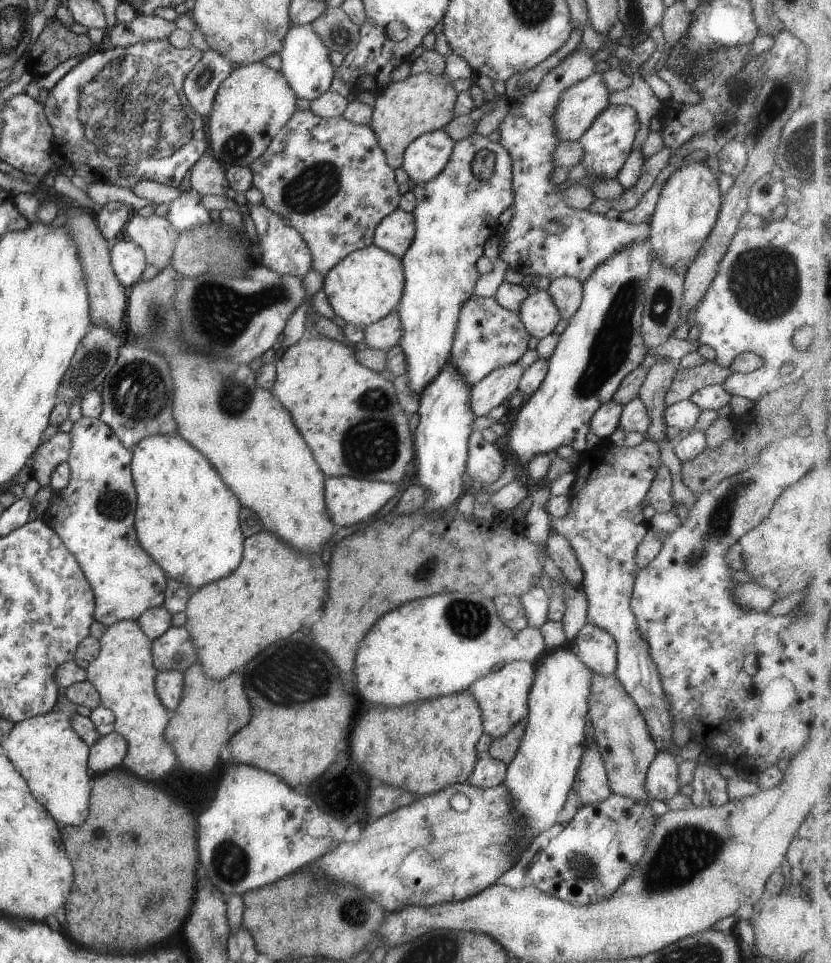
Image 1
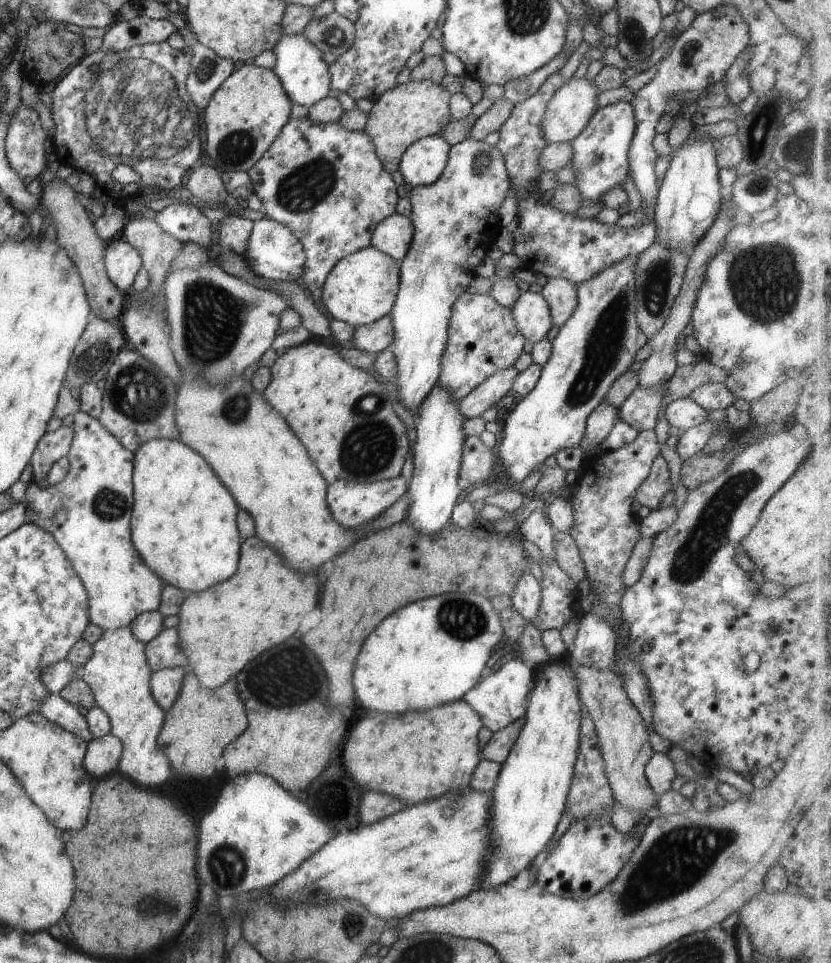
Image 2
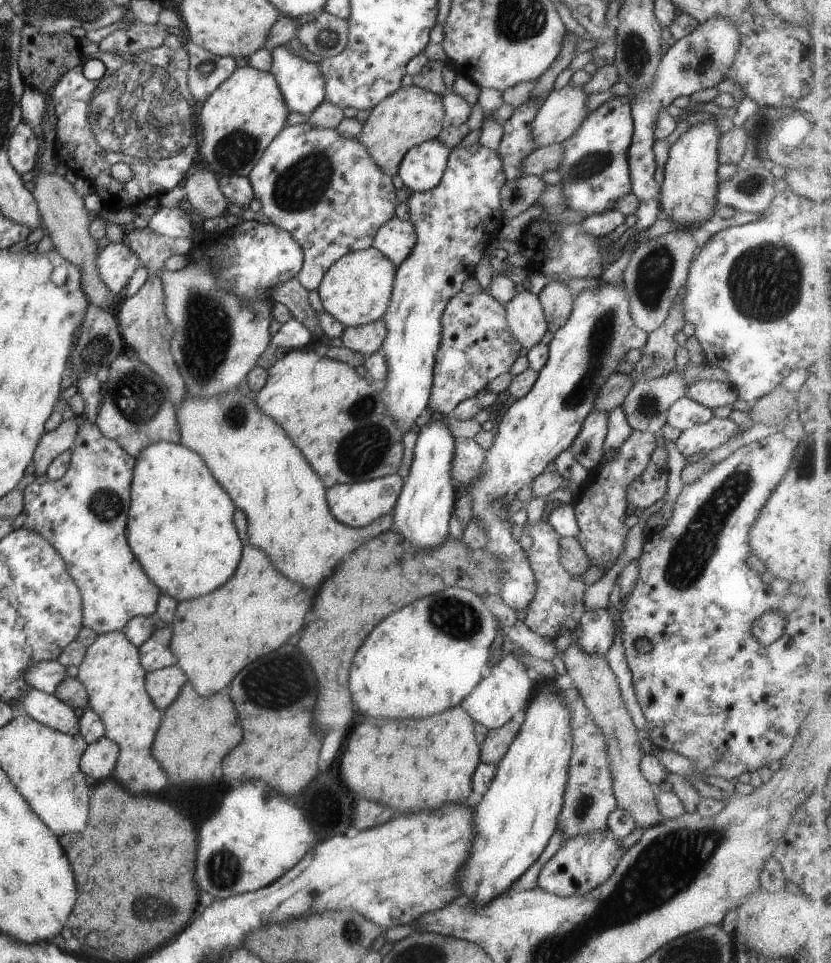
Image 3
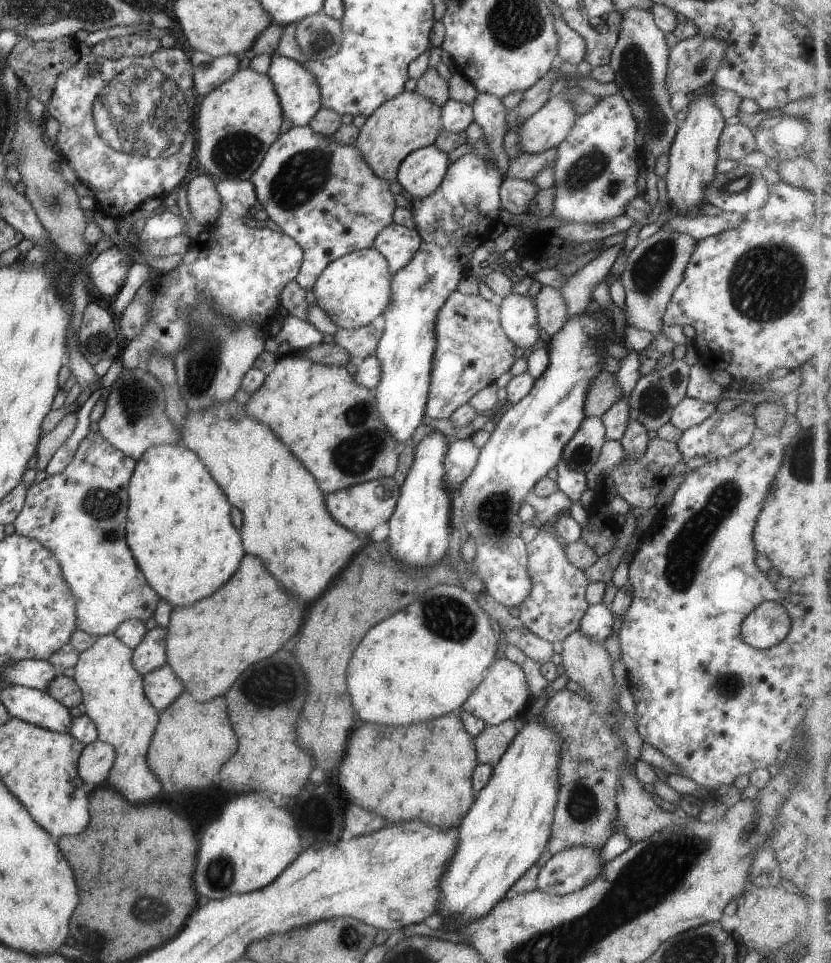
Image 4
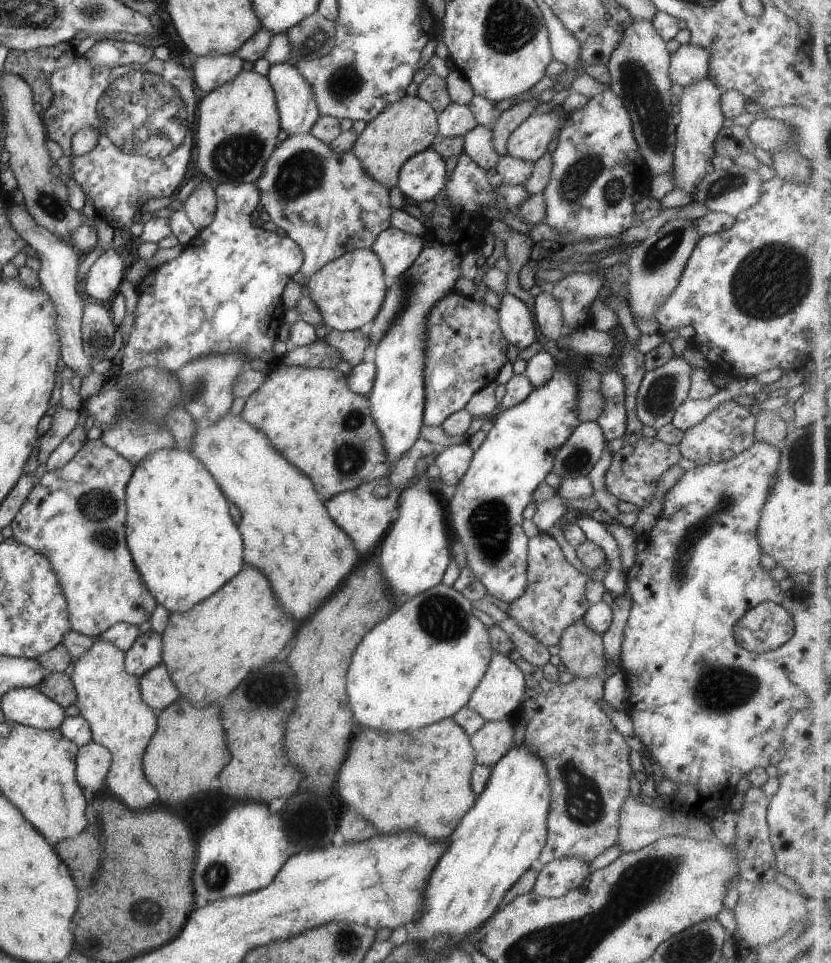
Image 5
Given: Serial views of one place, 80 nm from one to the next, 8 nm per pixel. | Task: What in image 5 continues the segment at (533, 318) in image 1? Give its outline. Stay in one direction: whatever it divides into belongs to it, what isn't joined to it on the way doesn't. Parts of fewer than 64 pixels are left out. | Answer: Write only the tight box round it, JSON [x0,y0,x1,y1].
[496,293,536,354]

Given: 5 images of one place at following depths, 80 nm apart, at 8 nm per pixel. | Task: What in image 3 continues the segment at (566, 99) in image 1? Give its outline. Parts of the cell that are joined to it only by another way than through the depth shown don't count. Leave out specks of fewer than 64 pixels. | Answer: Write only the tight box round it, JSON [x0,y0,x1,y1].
[530,84,588,148]

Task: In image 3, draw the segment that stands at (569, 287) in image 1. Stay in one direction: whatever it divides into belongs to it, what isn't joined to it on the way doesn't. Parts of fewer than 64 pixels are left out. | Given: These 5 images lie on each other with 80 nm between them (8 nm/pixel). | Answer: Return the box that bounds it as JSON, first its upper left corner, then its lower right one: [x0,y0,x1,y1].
[537,280,574,335]

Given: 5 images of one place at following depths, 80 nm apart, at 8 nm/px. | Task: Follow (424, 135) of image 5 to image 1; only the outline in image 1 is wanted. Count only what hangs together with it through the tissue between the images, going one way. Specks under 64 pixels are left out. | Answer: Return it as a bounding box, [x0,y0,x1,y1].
[369,72,457,170]

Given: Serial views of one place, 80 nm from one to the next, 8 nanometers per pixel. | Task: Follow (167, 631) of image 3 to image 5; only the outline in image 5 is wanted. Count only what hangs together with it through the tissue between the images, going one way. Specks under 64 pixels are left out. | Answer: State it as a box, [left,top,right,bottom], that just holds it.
[123,630,161,677]

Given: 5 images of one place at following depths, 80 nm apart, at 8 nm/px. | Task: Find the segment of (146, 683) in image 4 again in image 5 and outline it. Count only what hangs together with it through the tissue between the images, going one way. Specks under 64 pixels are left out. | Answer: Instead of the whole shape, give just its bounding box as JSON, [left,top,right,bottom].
[138,663,179,710]

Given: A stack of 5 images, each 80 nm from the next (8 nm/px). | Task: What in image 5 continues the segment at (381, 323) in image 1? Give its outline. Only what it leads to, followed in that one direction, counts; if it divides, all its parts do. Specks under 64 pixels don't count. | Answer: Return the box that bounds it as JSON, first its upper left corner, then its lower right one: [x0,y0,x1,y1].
[323,329,369,367]

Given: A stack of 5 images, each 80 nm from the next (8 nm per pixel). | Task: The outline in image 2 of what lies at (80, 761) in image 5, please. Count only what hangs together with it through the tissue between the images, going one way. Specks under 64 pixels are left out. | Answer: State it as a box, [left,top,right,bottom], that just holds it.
[82,733,122,781]

